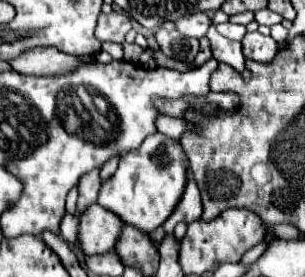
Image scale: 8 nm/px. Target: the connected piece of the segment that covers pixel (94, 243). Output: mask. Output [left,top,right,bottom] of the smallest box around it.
[80,204,124,254]

